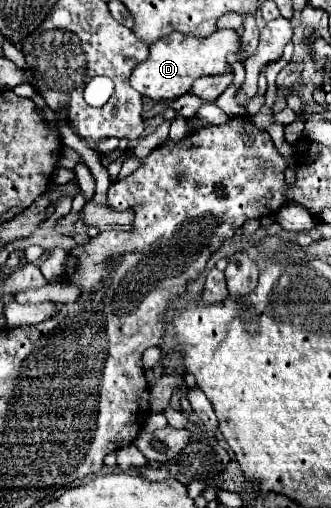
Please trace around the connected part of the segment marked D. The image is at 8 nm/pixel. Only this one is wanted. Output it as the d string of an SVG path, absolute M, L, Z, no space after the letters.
M216 31L214 35L210 37L188 37L188 35L182 35L182 33L170 33L166 37L160 37L156 43L150 45L150 55L146 61L138 63L130 75L130 85L144 97L152 97L154 101L174 101L178 99L180 95L188 93L188 89L192 87L192 83L198 79L198 77L204 77L204 75L222 75L228 67L226 63L226 55L228 53L236 53L240 47L240 37L238 33L234 31Z

